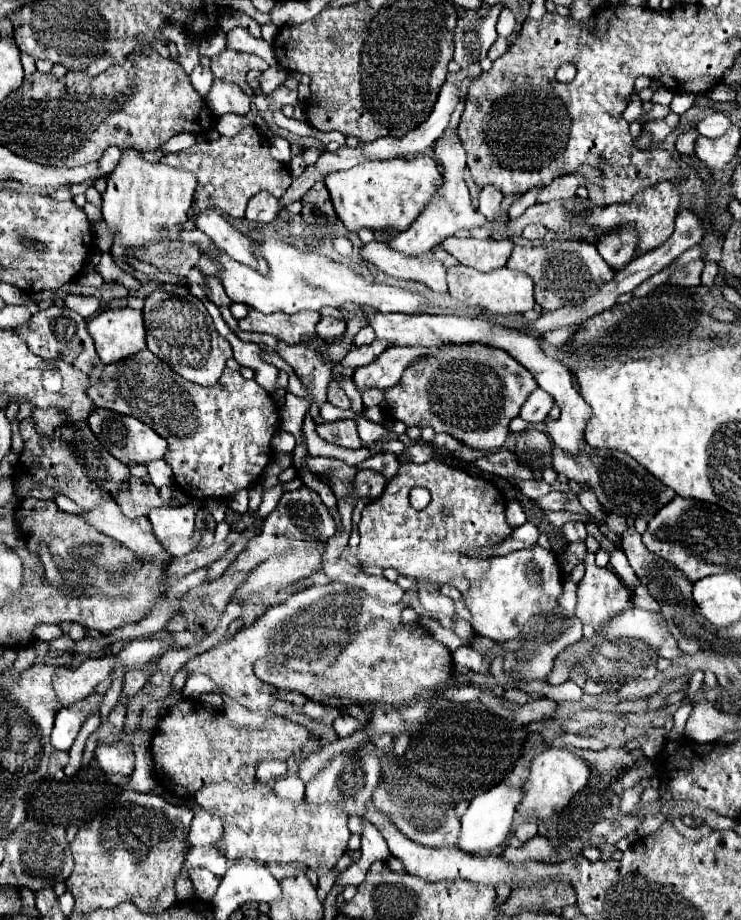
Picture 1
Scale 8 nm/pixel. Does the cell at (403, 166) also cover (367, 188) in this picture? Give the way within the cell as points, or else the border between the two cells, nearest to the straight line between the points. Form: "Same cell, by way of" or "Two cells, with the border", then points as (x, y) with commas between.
Same cell, by way of (386, 181)

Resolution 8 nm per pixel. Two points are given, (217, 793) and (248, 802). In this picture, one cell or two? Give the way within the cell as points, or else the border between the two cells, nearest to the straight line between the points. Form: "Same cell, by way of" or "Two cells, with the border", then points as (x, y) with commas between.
Same cell, by way of (217, 794)

